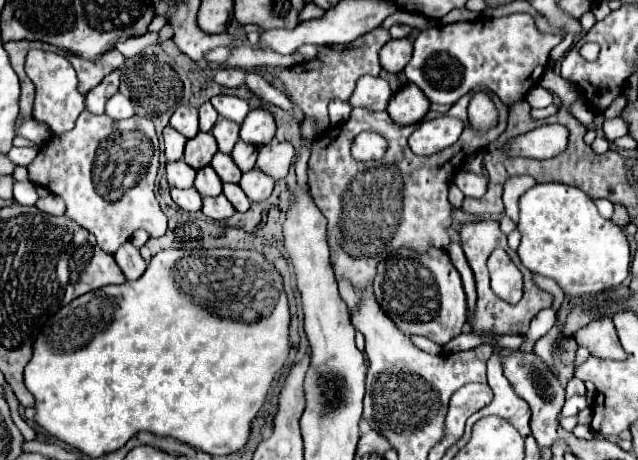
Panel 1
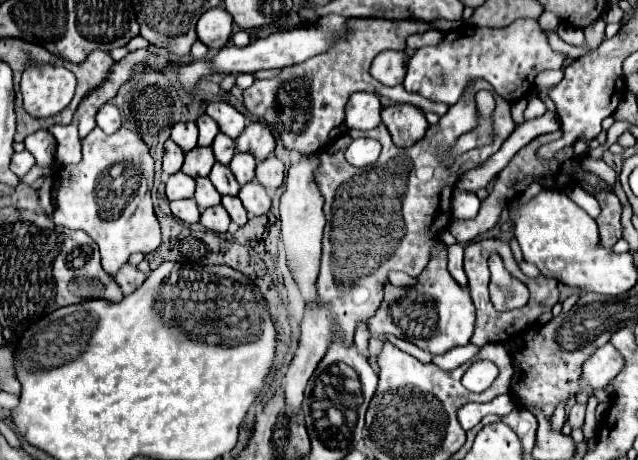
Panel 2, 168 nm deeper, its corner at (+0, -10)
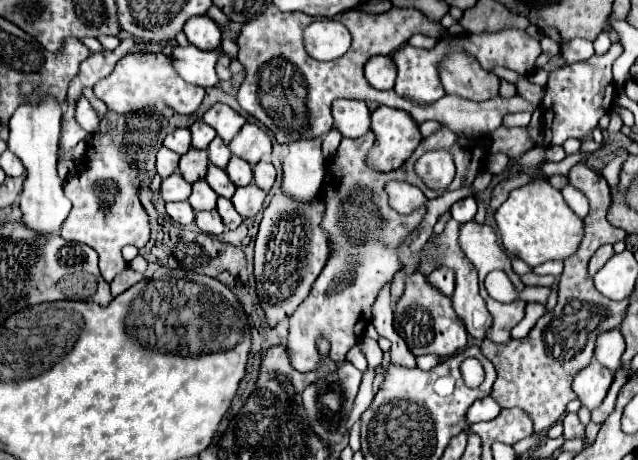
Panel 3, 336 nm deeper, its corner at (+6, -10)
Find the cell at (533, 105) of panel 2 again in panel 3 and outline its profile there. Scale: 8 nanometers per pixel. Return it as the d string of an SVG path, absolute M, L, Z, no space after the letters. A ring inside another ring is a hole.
M518 112L518 114L506 114L502 126L506 128L526 128L530 124L530 112Z

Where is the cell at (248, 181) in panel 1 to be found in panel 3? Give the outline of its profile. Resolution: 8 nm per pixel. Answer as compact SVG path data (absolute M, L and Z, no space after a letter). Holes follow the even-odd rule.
M252 182L244 188L236 188L236 194L232 196L232 204L242 218L252 218L262 210L264 196L266 194Z

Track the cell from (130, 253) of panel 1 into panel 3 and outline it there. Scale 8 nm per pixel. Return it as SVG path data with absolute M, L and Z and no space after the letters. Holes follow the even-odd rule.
M126 268L124 272L120 272L116 278L114 278L114 282L110 284L110 288L112 288L112 296L118 296L118 294L122 294L124 290L128 290L130 286L134 286L136 282L140 282L144 276L140 274L140 272L134 272L132 268Z

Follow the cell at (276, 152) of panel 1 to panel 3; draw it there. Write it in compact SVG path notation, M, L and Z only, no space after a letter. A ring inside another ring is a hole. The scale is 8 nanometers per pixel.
M262 160L254 166L254 184L258 188L262 188L264 192L268 192L272 188L274 178L276 178L276 170L268 160Z

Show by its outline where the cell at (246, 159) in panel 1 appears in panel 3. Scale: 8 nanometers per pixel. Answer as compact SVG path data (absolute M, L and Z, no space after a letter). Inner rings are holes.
M238 156L230 158L226 172L236 186L248 186L252 182L252 166L246 160L240 160Z

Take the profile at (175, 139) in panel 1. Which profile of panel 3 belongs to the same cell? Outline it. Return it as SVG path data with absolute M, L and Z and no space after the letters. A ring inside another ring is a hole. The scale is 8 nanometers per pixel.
M162 146L158 150L158 158L156 158L156 170L158 170L158 174L162 178L168 178L170 174L174 174L178 170L178 160L180 160L178 154L174 154L172 150L168 150L168 148Z

